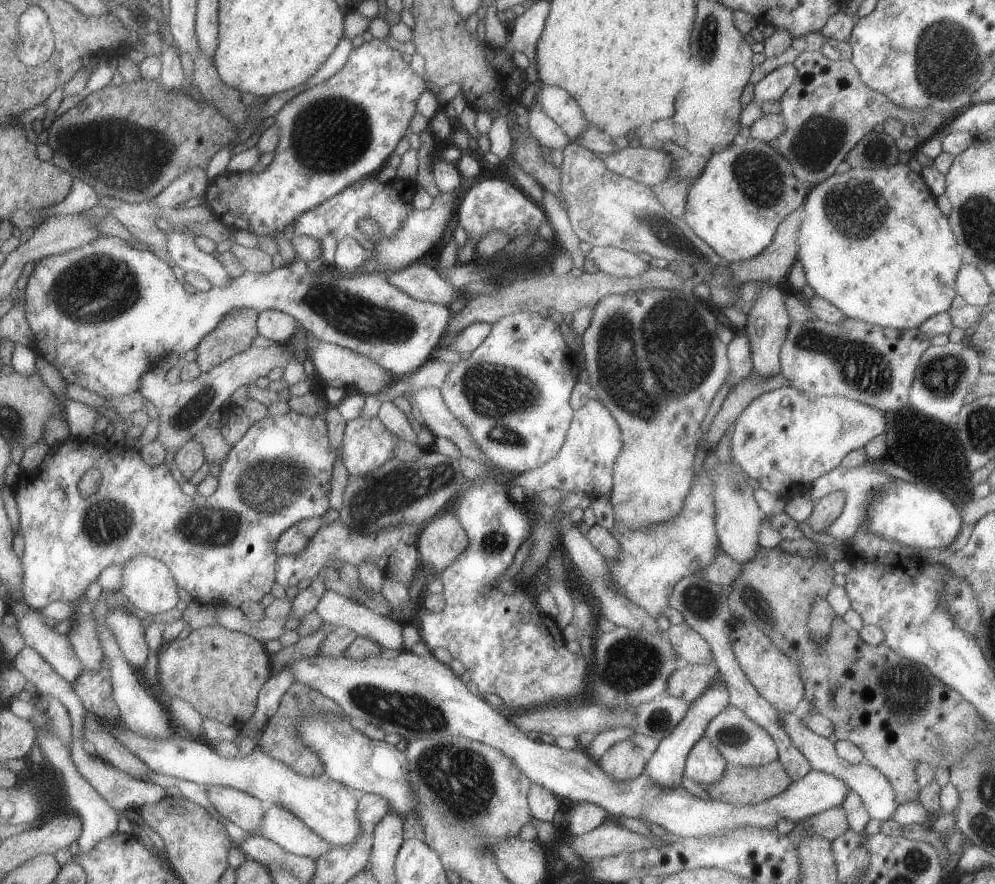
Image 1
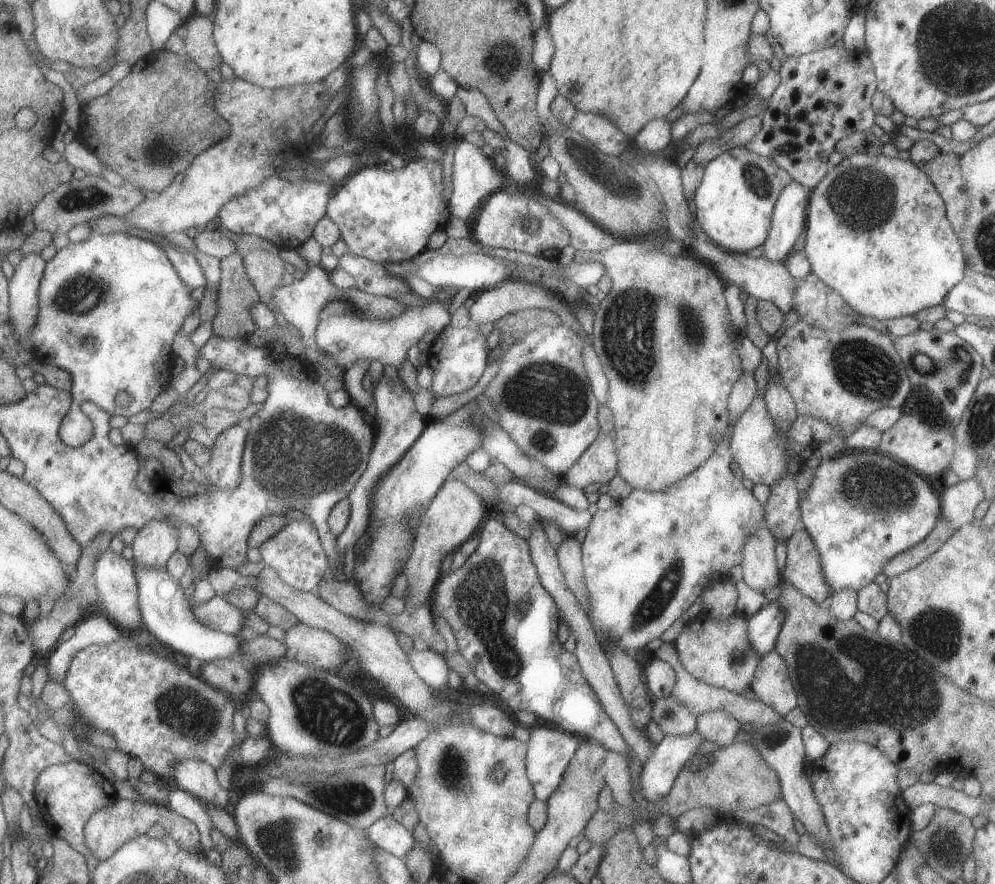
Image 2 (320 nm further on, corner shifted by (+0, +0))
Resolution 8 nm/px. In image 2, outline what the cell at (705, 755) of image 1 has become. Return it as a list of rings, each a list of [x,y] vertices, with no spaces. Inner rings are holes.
[[[723,710],[703,712],[696,716],[696,730],[699,735],[703,740],[713,742],[721,748],[733,743],[740,730],[739,726],[737,720]]]

